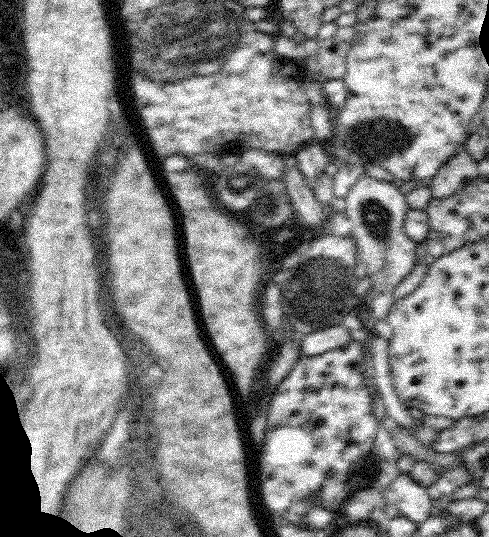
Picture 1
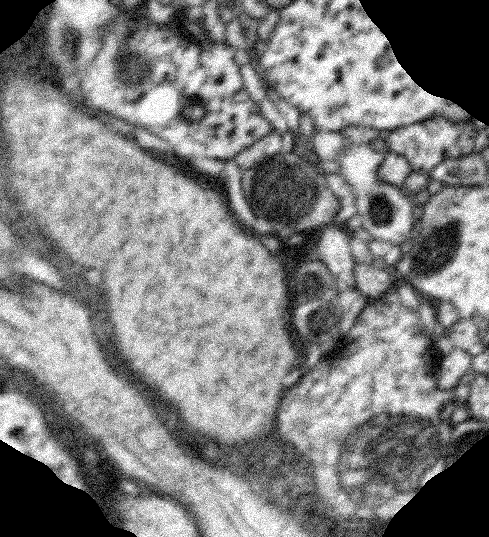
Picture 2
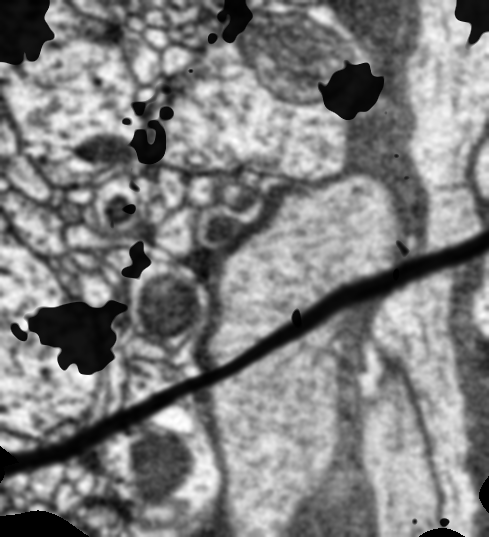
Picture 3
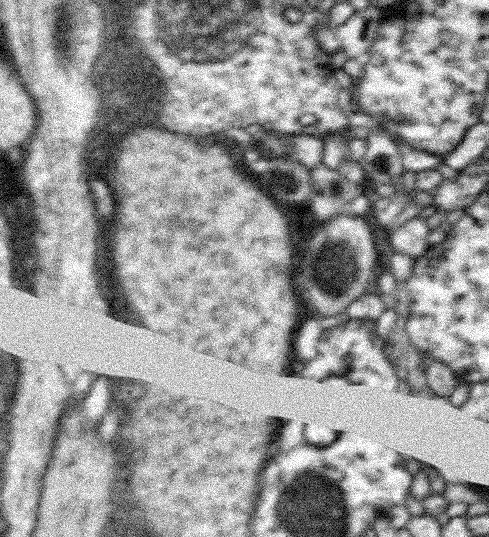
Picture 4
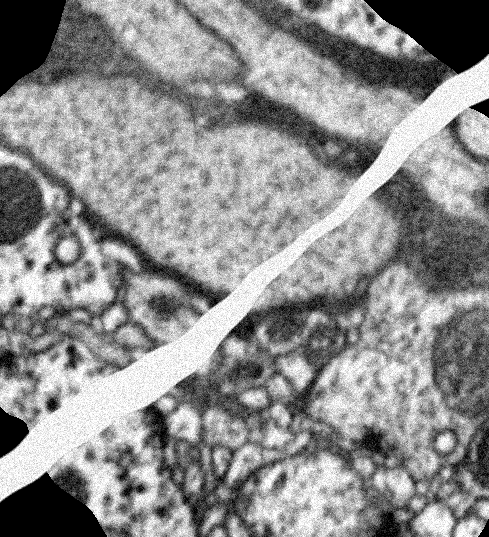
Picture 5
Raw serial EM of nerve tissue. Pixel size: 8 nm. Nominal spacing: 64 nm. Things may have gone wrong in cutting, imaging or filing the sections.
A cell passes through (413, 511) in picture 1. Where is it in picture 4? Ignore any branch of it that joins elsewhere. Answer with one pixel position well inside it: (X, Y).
(426, 533)

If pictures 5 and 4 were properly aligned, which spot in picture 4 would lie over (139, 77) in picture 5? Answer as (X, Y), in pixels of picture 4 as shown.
(126, 475)

